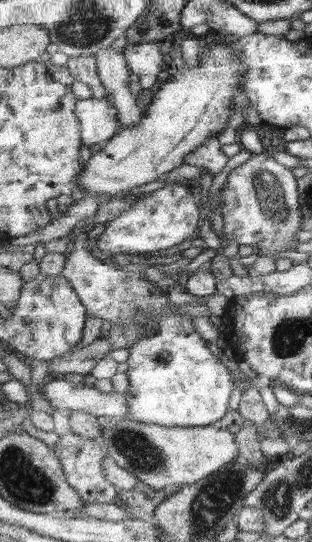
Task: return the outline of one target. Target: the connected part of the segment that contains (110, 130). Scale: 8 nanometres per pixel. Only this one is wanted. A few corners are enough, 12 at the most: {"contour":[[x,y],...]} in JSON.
{"contour":[[79,101],[76,114],[87,147],[103,147],[123,128],[117,106]]}

